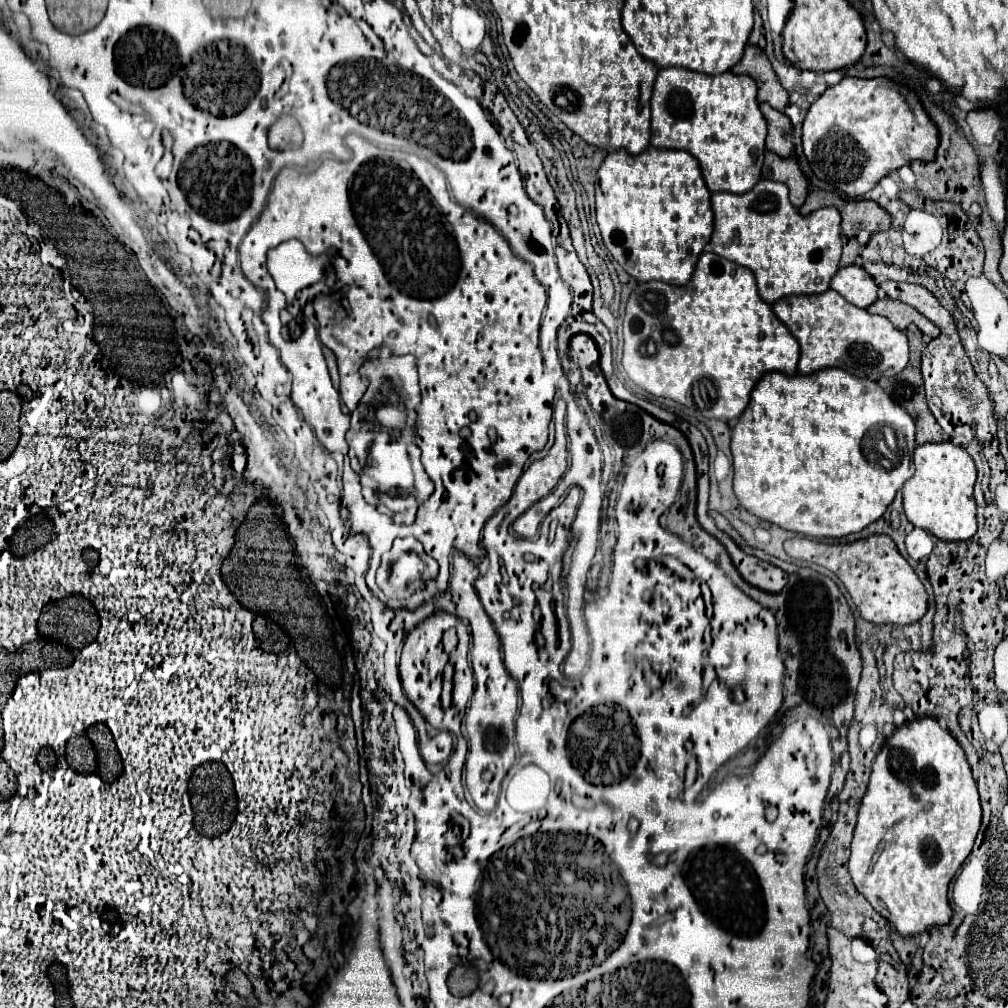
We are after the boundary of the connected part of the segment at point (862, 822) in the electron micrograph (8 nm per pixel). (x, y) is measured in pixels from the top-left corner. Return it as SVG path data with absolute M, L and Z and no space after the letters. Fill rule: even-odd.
M924 716L906 722L888 738L872 764L868 790L862 798L852 840L850 876L856 890L902 936L914 936L934 926L948 924L952 918L948 886L972 852L980 820L982 812L976 780L972 778L960 744L934 718Z

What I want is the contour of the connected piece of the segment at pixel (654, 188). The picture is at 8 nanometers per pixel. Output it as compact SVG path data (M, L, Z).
M648 146L642 154L632 156L620 148L604 158L598 180L602 198L596 198L596 220L612 258L638 282L662 280L666 284L686 286L714 230L710 190L706 188L698 160L684 150L658 150Z

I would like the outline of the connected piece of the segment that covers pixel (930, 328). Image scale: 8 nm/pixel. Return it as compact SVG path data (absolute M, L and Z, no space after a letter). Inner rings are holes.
M886 296L878 298L870 308L868 308L870 314L878 314L878 316L884 316L888 318L898 330L906 330L908 324L916 324L922 334L930 336L930 338L936 338L940 334L940 330L926 318L922 316L916 308L908 306L908 304L902 304L898 300L890 300Z

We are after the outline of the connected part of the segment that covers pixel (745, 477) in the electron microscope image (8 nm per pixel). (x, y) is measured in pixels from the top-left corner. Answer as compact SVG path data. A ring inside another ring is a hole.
M828 368L828 370L818 370L818 374L796 374L788 376L782 372L770 372L764 374L758 382L758 386L752 392L750 404L744 410L744 414L738 418L738 424L732 428L732 458L734 458L734 492L740 500L740 504L760 520L772 522L784 530L792 530L810 538L842 538L854 532L864 530L868 524L876 522L882 518L886 508L892 504L896 492L904 486L908 478L914 476L916 468L912 462L912 454L916 448L914 442L914 420L910 414L898 406L876 382L856 378L848 374L842 368Z

